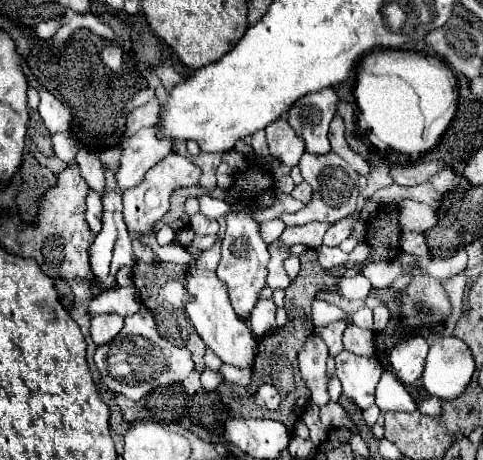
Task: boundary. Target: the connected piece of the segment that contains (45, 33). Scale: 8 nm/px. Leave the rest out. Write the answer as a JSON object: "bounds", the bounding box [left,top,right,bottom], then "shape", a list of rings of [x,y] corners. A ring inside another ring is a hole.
{"bounds":[33,16,62,39],"shape":[[[59,16],[55,19],[42,21],[40,22],[34,29],[33,32],[37,37],[40,39],[49,39],[51,38],[54,33],[58,30],[62,23],[62,17]]]}

